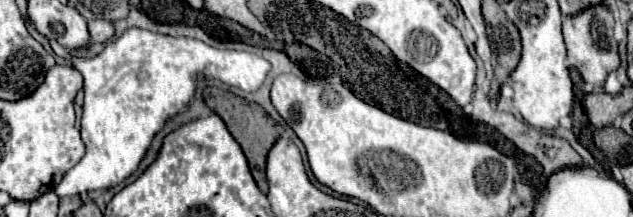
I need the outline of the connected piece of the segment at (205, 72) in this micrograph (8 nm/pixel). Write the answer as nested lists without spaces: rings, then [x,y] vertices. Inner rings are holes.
[[[128,29],[120,39],[110,41],[106,49],[94,59],[72,59],[74,69],[84,77],[84,113],[82,113],[82,139],[86,143],[86,155],[76,167],[72,167],[58,187],[54,187],[58,197],[72,197],[94,189],[110,189],[126,181],[144,159],[146,151],[156,133],[160,133],[168,119],[186,113],[190,101],[196,95],[198,77],[218,79],[230,87],[240,87],[242,91],[256,91],[268,71],[270,63],[248,51],[218,49],[190,37],[170,37],[148,29]]]

